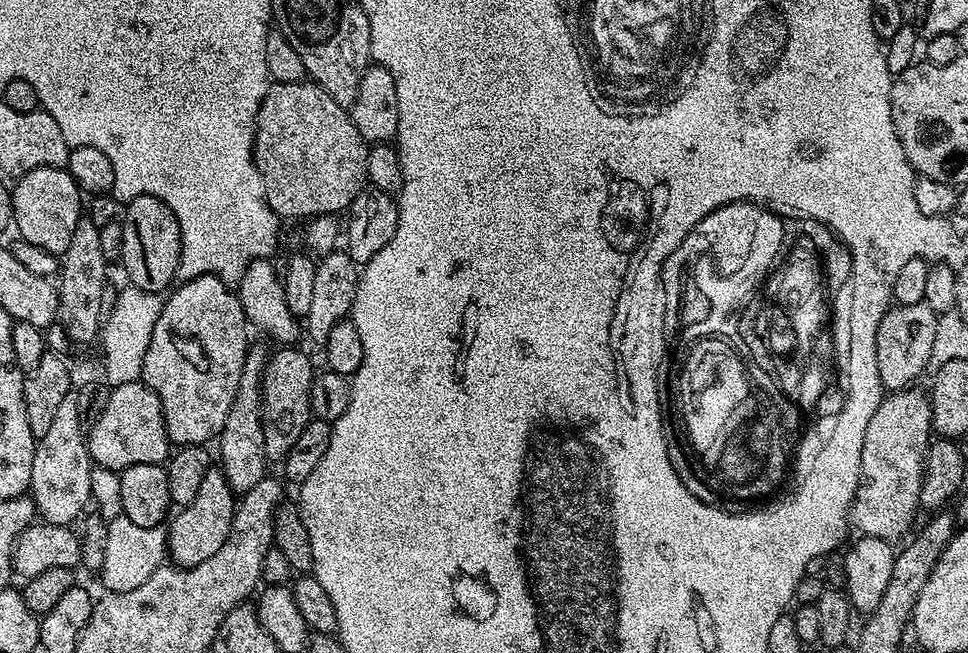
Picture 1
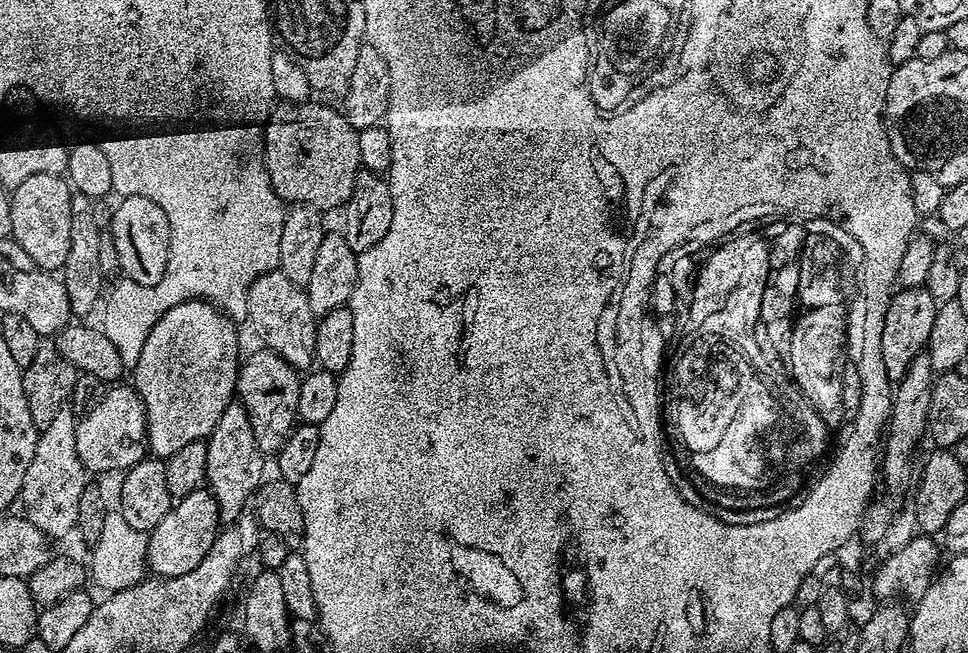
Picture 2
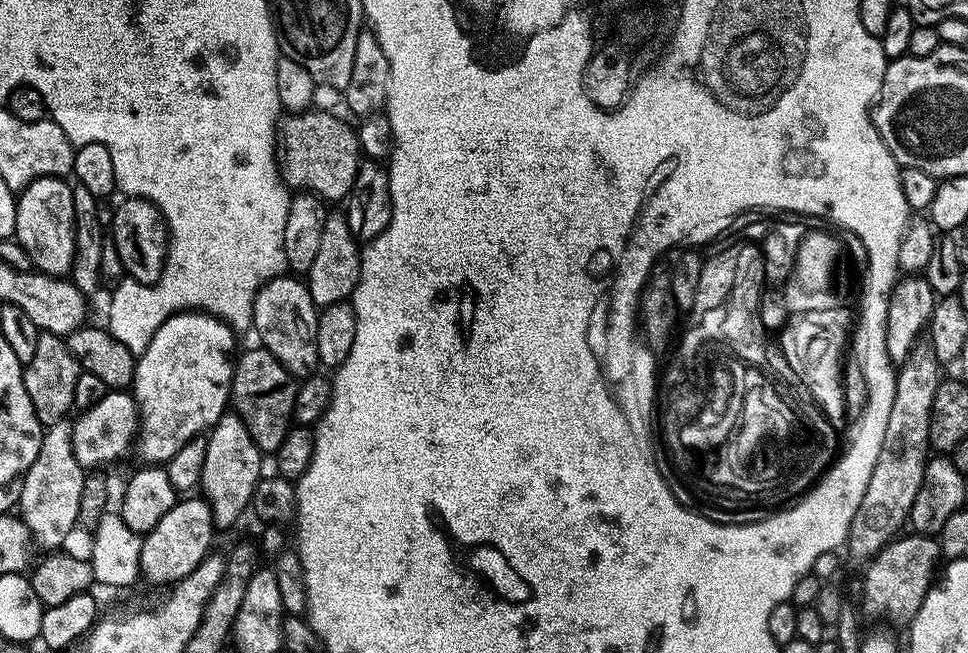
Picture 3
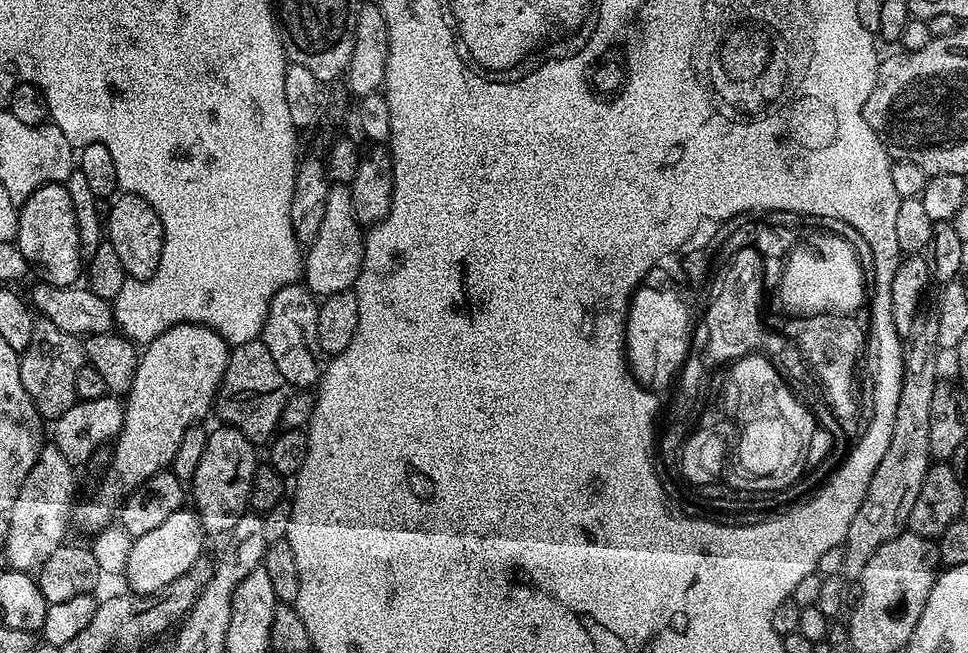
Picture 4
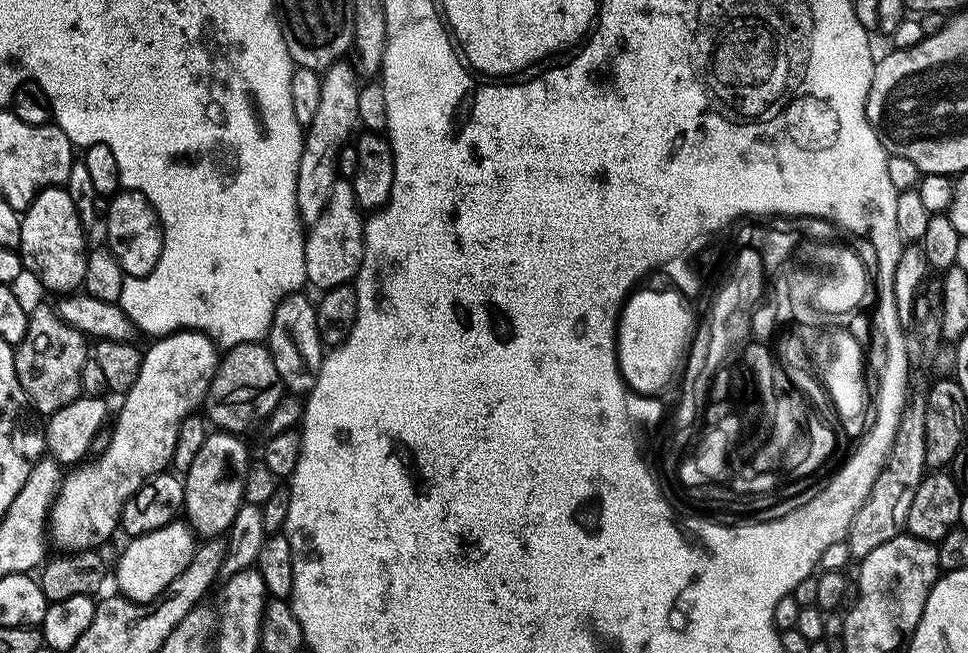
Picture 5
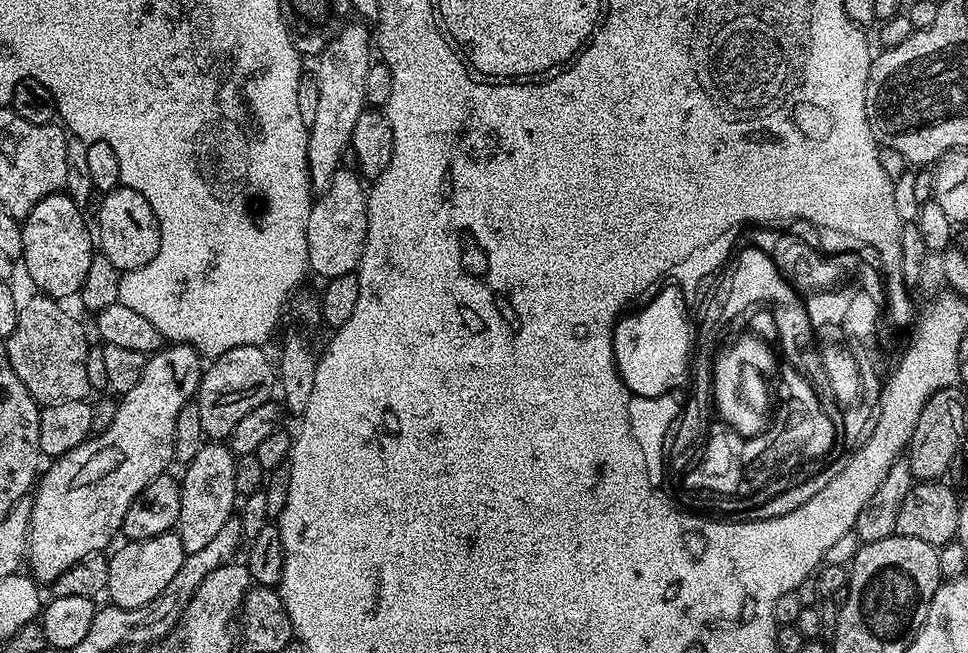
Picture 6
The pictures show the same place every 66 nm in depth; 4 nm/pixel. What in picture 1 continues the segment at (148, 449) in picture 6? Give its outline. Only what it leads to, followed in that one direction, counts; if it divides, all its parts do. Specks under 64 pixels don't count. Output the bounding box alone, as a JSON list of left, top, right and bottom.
[142,276,250,446]

